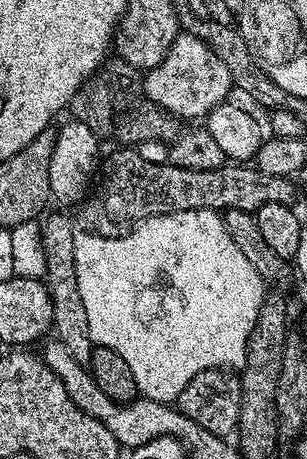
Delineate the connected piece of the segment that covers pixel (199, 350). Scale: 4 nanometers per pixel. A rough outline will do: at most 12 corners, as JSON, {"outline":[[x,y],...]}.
{"outline":[[207,207],[73,236],[91,341],[172,404],[266,280]]}

